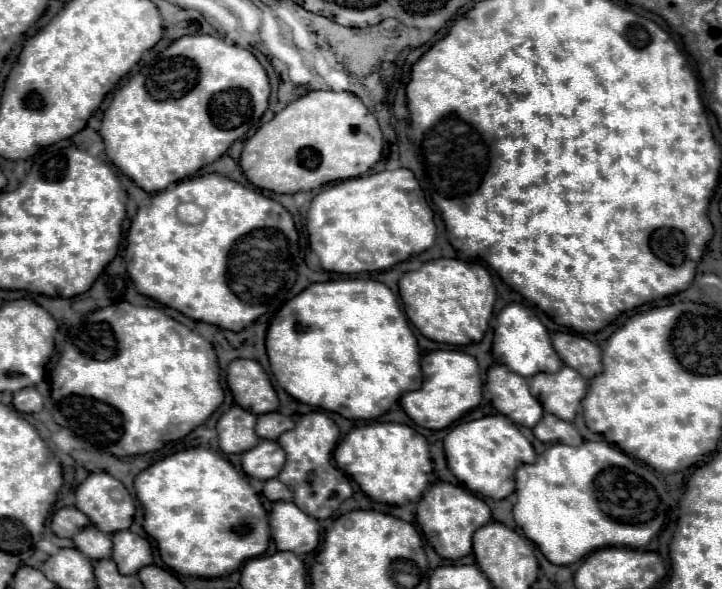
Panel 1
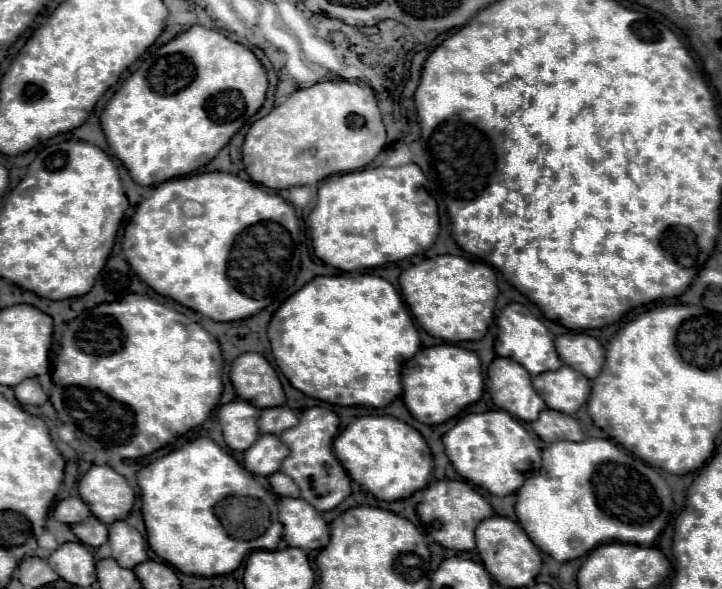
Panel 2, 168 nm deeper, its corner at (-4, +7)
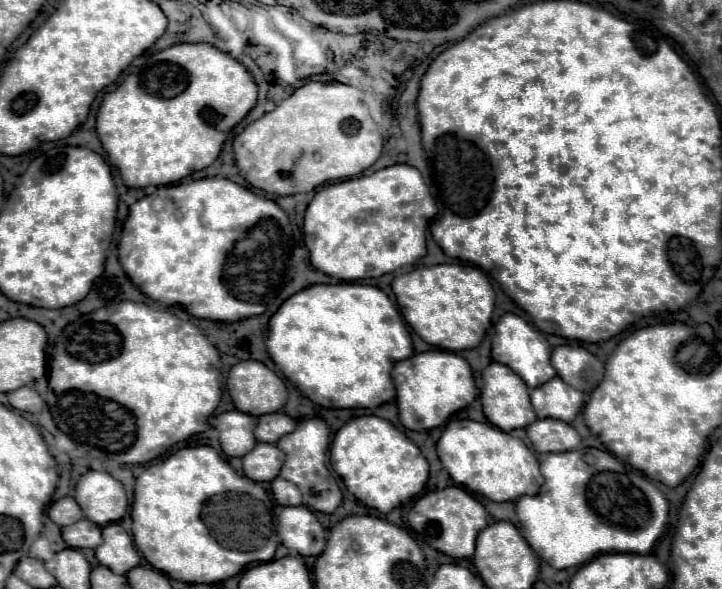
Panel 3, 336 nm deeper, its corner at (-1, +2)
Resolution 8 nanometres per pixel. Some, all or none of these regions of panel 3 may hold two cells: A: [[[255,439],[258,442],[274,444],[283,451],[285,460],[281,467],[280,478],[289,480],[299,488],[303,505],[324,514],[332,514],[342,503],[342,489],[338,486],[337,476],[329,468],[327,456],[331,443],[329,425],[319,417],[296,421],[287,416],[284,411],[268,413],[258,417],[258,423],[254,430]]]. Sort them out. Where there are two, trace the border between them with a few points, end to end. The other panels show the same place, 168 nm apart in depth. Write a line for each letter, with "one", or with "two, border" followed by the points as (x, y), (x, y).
A: two, border (299, 422), (287, 433), (276, 444)

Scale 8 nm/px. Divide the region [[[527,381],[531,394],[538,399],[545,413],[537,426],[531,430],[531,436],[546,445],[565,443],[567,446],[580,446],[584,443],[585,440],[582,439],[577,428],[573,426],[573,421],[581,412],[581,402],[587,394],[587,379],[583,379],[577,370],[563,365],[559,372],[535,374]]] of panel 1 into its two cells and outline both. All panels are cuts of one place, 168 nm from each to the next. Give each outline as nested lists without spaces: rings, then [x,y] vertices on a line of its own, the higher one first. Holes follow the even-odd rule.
[[[563,365],[559,372],[535,374],[527,381],[531,394],[538,399],[544,413],[571,423],[580,414],[588,381],[577,370]]]
[[[548,413],[543,415],[540,422],[531,431],[532,437],[546,445],[565,443],[567,446],[580,446],[585,441],[573,423],[566,422]]]

